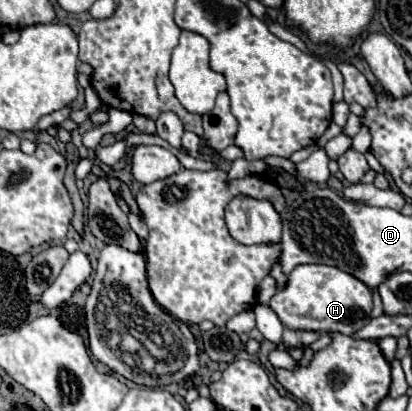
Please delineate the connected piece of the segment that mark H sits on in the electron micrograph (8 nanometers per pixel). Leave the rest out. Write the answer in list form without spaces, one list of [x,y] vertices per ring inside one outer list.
[[[297,265],[289,273],[289,281],[285,289],[279,289],[273,299],[269,301],[269,307],[279,315],[279,319],[289,329],[313,329],[313,331],[339,331],[345,335],[353,335],[353,331],[361,329],[373,309],[371,289],[365,287],[359,279],[353,275],[329,267],[329,265]]]

